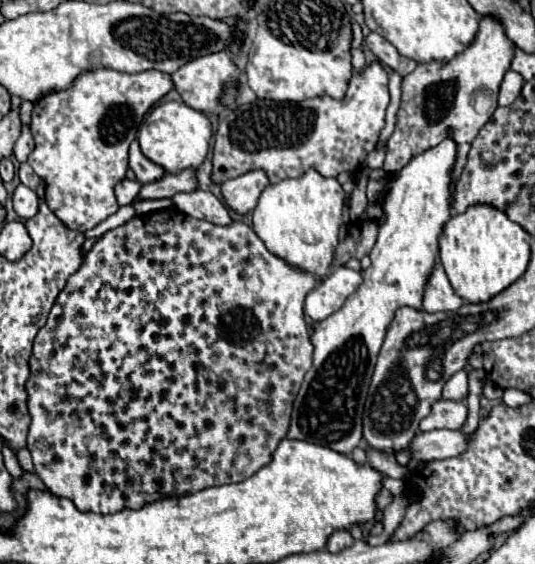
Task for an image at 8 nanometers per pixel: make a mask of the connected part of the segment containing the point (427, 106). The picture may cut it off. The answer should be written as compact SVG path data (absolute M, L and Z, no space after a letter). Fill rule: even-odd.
M485 16L479 24L475 40L449 62L427 62L419 64L411 74L403 78L403 98L397 114L395 132L387 142L387 158L383 168L393 178L397 172L417 154L437 146L445 136L447 128L453 130L457 142L457 162L453 170L453 182L461 176L469 146L477 132L485 126L497 108L497 94L505 72L513 60L513 42L505 36L503 26Z

